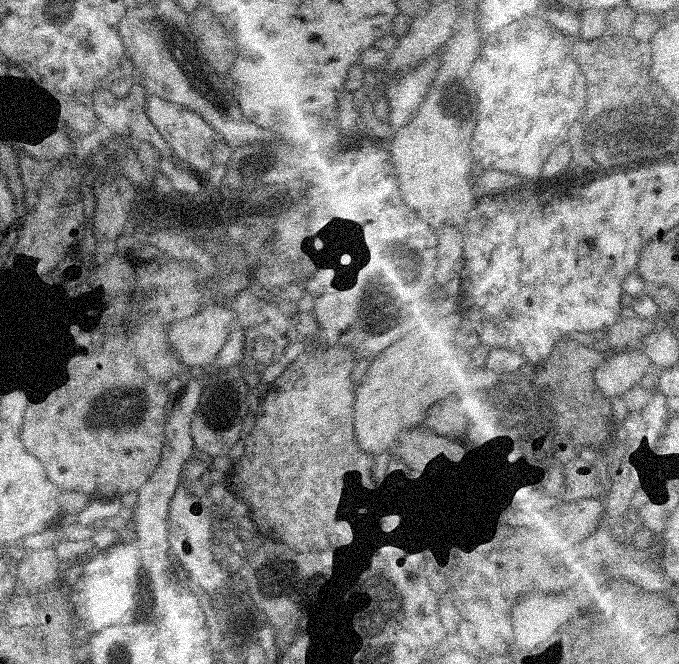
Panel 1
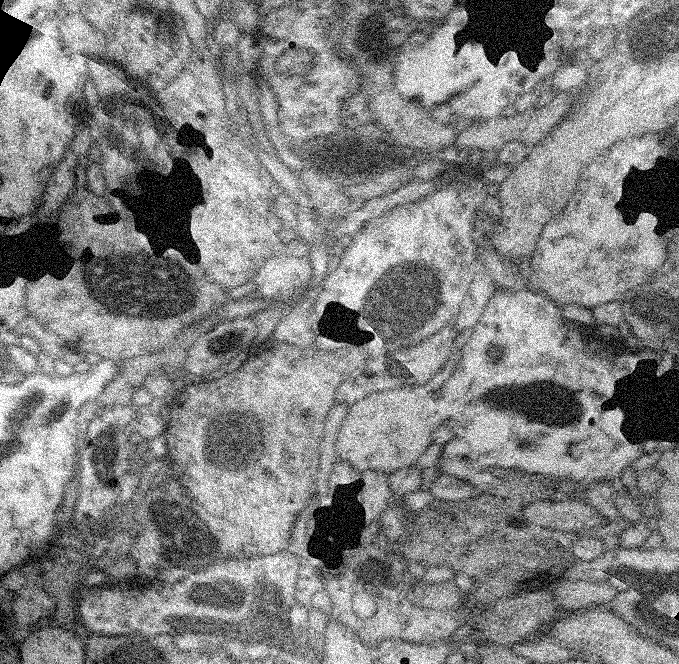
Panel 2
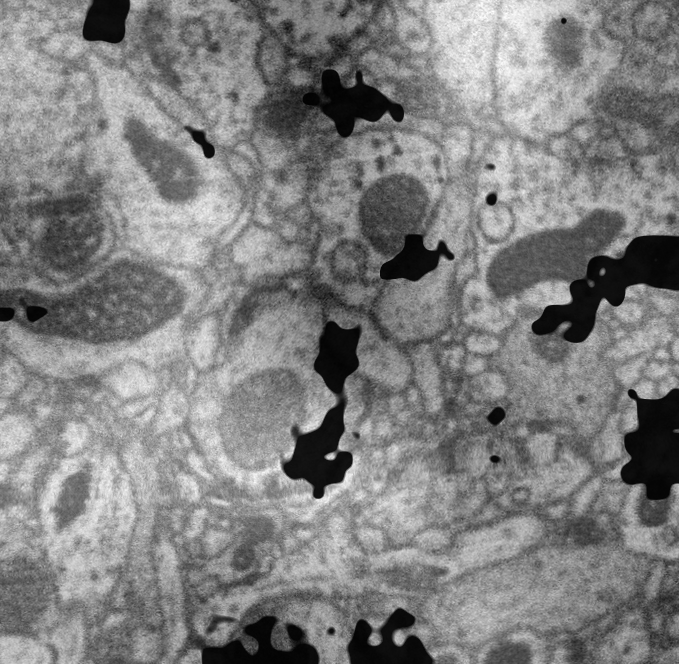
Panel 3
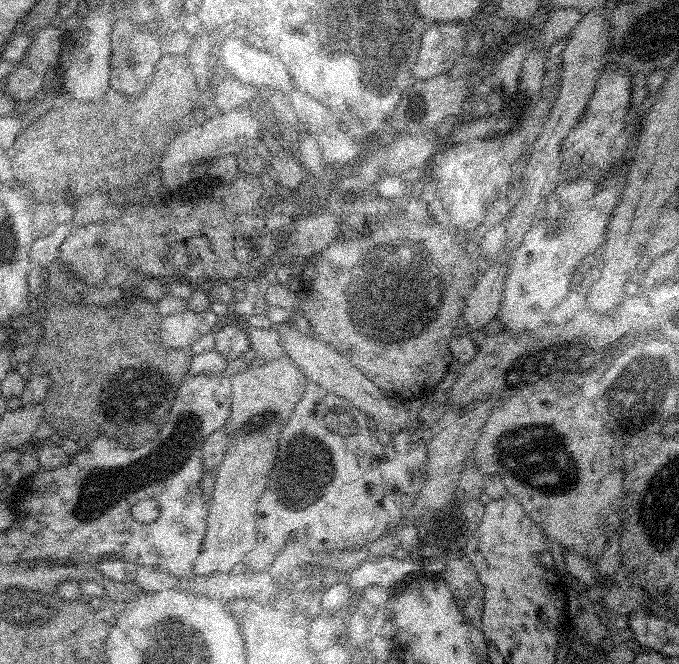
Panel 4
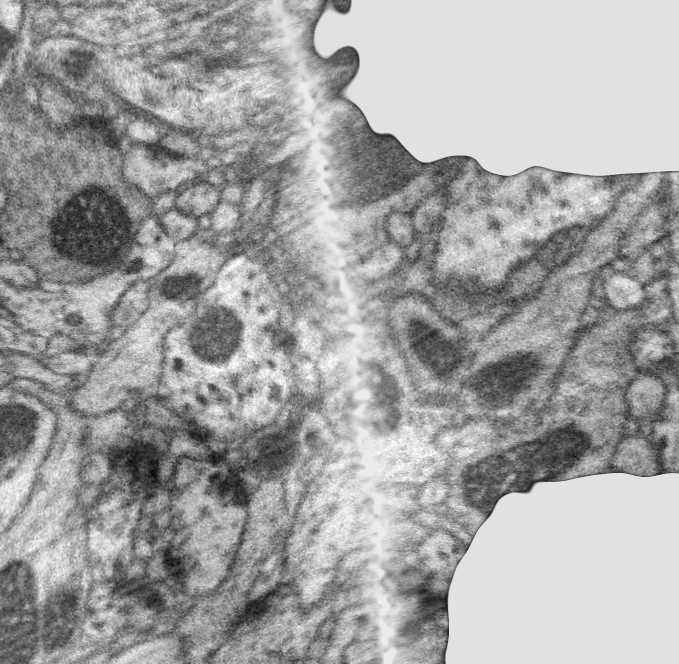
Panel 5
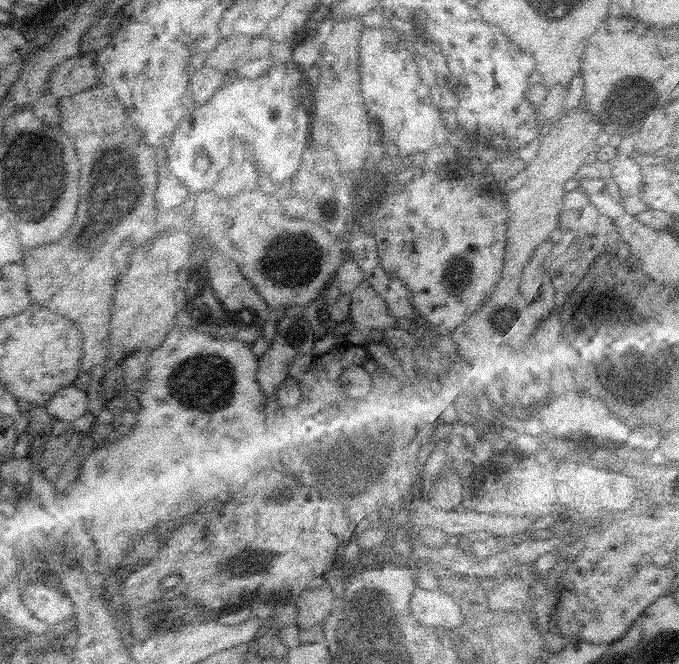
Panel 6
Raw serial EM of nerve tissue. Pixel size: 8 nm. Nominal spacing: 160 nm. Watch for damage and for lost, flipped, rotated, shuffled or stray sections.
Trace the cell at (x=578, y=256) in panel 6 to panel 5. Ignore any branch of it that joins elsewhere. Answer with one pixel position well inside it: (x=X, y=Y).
(x=132, y=303)

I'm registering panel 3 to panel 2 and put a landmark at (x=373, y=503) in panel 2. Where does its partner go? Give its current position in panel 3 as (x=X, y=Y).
(x=432, y=386)

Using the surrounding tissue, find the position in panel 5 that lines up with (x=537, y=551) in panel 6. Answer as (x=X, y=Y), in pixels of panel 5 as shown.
(x=232, y=46)

